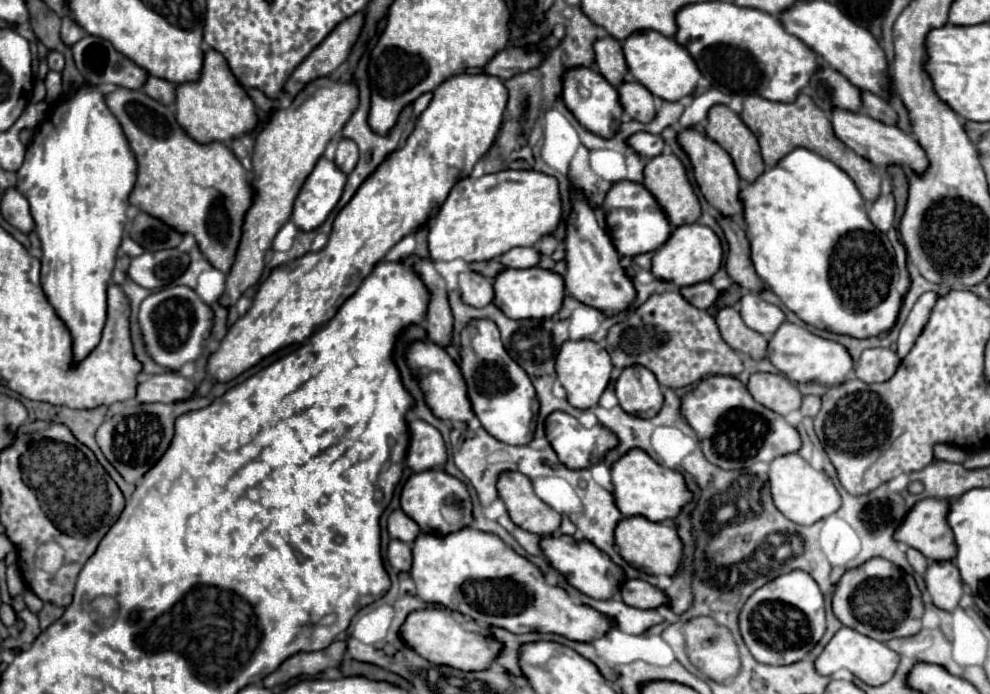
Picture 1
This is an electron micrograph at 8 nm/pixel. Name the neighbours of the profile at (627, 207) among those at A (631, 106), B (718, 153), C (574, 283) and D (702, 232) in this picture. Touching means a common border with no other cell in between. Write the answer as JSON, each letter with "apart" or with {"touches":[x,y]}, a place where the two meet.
{"A":"apart","B":"apart","C":{"touches":[613,242]},"D":{"touches":[665,241]}}

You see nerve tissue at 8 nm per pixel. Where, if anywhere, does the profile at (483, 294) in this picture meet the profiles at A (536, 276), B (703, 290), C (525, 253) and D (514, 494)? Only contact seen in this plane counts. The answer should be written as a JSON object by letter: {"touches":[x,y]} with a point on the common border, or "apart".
{"A":{"touches":[493,290]},"B":"apart","C":"apart","D":"apart"}

